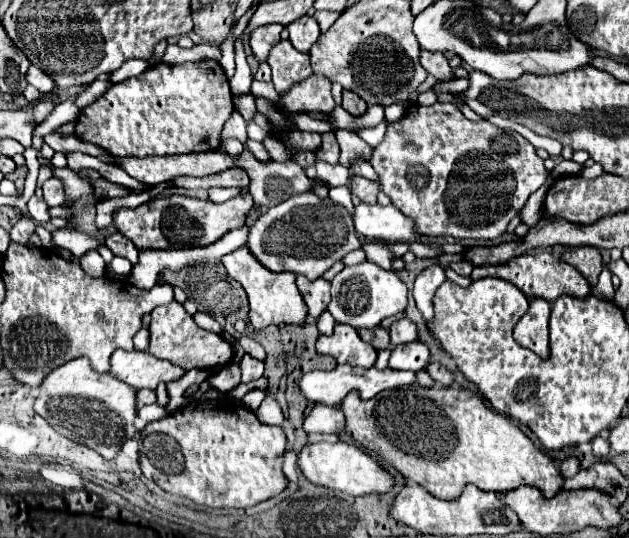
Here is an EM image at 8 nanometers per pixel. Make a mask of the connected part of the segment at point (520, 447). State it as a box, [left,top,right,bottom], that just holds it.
[342,384,564,500]

